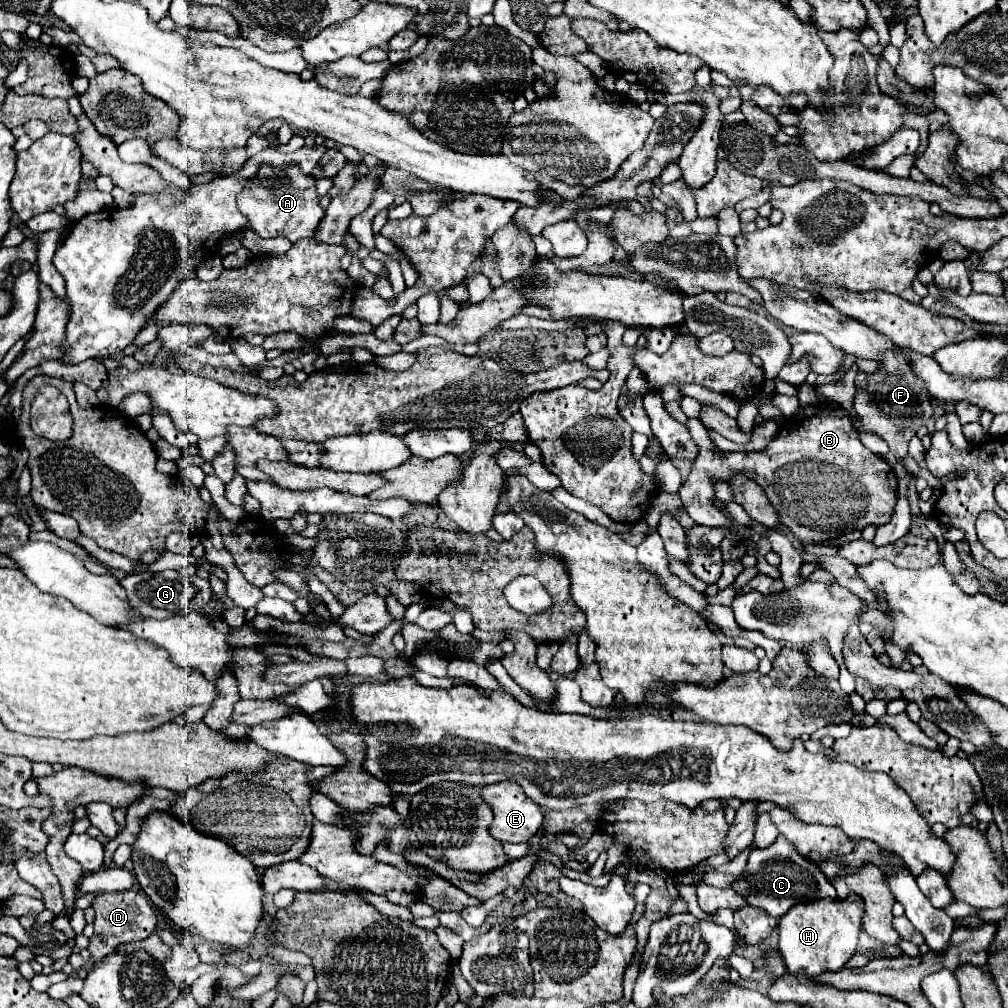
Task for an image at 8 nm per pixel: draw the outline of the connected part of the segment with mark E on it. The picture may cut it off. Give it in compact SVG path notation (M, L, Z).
M514 781L484 785L480 789L480 797L492 807L494 821L492 821L488 831L494 839L508 841L508 843L528 843L540 831L540 825L542 825L542 819L544 819L540 805L536 805L532 799L528 799L524 795L524 791L520 789L520 785L516 785Z

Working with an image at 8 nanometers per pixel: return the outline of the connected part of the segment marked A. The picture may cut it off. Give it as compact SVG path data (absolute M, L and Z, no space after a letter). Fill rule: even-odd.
M262 165L258 179L250 181L238 197L238 209L248 217L250 227L260 237L286 237L292 243L304 237L312 237L324 211L318 205L314 177L304 175L296 165L288 169L272 169Z

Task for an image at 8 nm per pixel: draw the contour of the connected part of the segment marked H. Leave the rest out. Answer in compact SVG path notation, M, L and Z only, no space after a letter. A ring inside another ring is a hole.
M850 893L846 901L818 899L796 903L778 921L780 943L778 949L784 957L788 973L792 975L820 975L822 971L840 971L852 957L858 943L858 931L862 927L864 901L860 895Z

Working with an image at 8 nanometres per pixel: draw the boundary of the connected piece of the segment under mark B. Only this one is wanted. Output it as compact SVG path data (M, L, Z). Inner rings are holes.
M826 403L802 407L796 415L784 421L778 437L774 437L764 451L756 453L738 451L722 453L718 457L712 453L712 441L708 437L708 431L698 419L688 419L686 429L696 441L700 453L694 459L694 469L690 477L682 483L678 491L684 509L698 523L686 529L688 561L684 563L704 583L716 583L722 575L724 561L720 541L724 539L724 531L726 537L738 539L736 527L712 505L714 487L710 483L710 477L726 481L732 471L738 471L754 479L774 505L780 521L790 527L804 545L834 539L840 531L850 531L850 523L888 523L892 517L892 507L896 505L898 497L898 479L892 467L886 463L884 457L864 447L858 431L854 431L844 411L830 409Z

